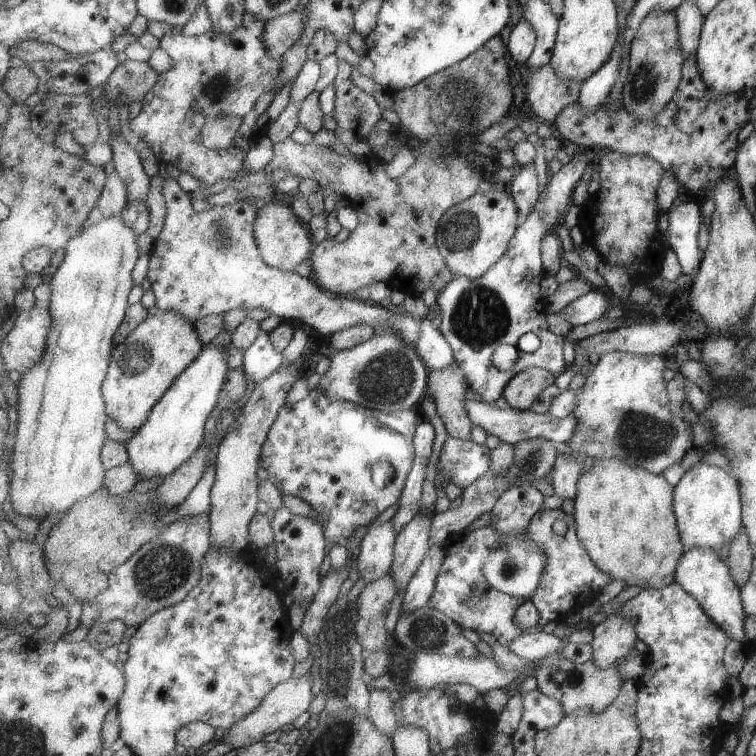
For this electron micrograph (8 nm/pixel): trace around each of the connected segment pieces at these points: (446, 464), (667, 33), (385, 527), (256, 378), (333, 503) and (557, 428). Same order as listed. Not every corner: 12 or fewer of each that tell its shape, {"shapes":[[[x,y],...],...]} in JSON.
{"shapes":[[[448,434],[436,464],[464,490],[491,471],[485,444]],[[676,12],[633,40],[622,102],[639,120],[674,100],[687,56]],[[390,519],[364,536],[358,571],[367,584],[391,571],[399,534]],[[269,332],[243,352],[244,372],[259,385],[286,362]],[[279,412],[260,466],[329,548],[402,499],[411,412]],[[468,400],[473,424],[513,445],[542,437],[568,443],[575,414],[516,410]]]}

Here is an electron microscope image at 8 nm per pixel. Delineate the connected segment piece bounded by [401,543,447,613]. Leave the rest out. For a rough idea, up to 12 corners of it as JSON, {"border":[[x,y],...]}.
{"border":[[433,544],[407,586],[401,613],[427,607],[447,550]]}

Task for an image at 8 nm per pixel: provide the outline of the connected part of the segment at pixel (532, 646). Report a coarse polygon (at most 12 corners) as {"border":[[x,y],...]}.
{"border":[[523,632],[510,651],[530,662],[561,651],[555,634]]}

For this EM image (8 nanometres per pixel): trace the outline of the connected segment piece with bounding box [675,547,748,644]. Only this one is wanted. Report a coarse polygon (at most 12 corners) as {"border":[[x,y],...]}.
{"border":[[691,548],[675,580],[732,640],[748,616],[730,565]]}

